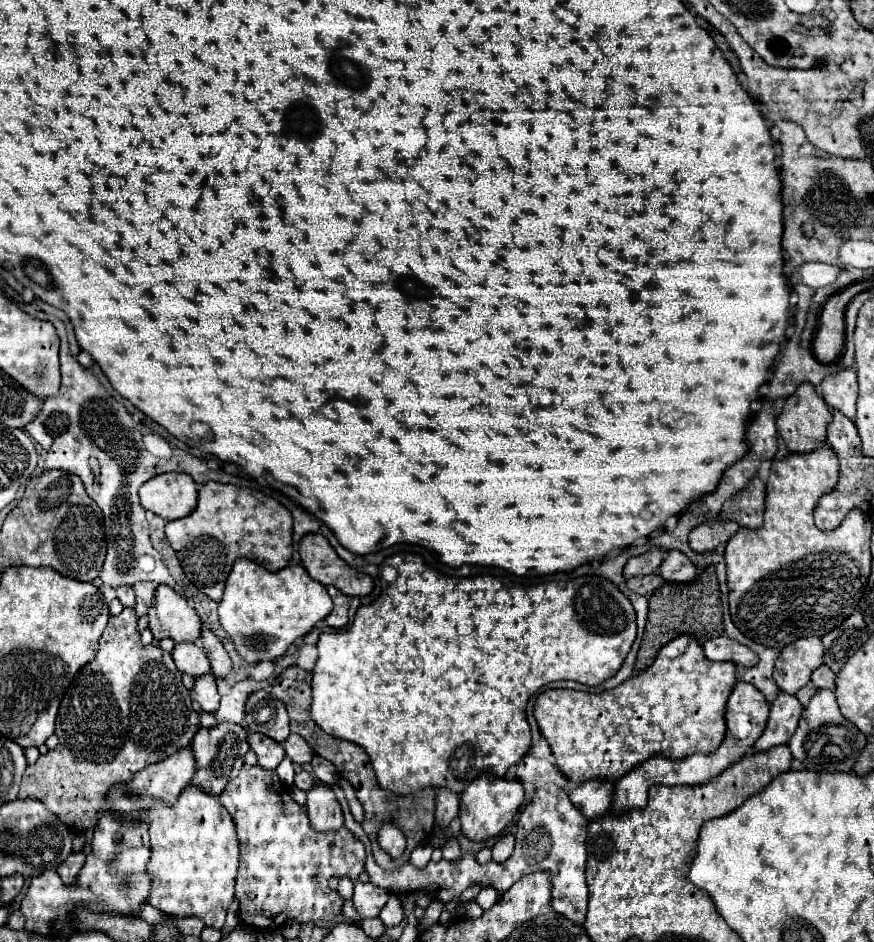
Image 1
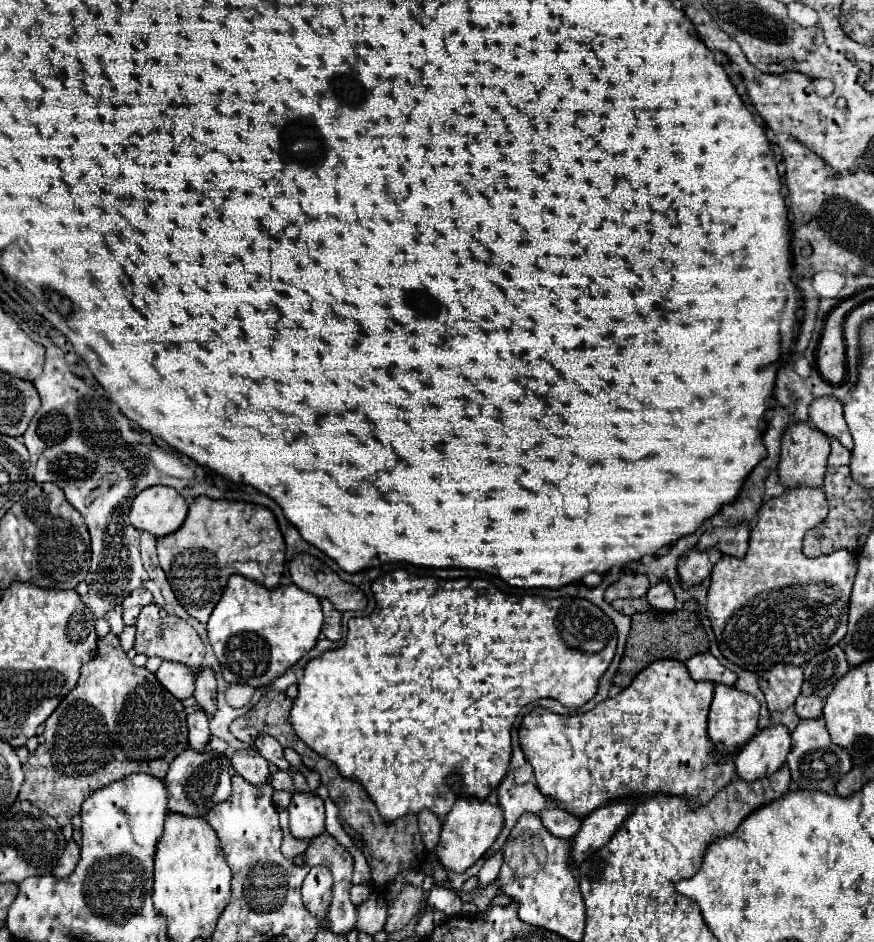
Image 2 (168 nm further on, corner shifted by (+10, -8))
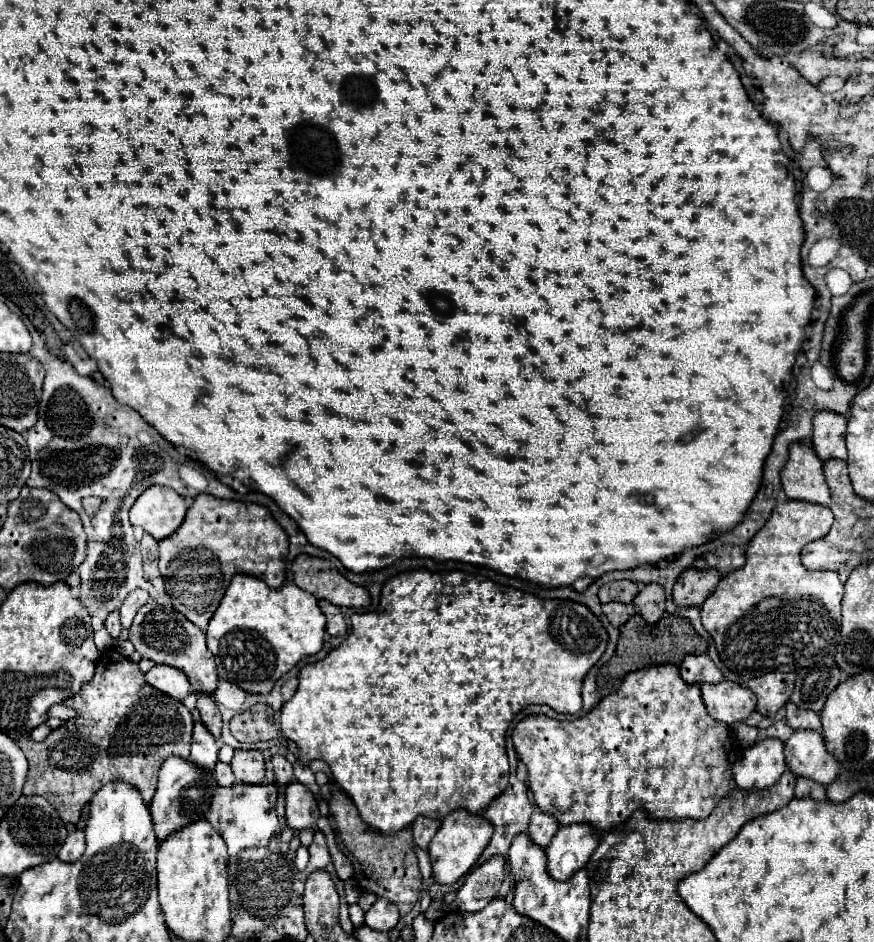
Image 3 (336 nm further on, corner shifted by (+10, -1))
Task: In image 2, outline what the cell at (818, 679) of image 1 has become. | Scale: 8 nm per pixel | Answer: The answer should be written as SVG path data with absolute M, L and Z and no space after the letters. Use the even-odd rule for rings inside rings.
M800 695L794 705L796 705L796 713L802 719L812 719L812 717L820 717L822 715L824 701L820 697L816 697L816 695Z

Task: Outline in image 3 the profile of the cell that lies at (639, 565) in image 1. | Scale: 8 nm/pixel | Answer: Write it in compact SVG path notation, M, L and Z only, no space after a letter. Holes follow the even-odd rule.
M620 580L620 582L608 582L600 588L598 598L602 604L608 602L622 602L622 604L630 604L634 600L634 596L638 594L638 586L628 582L628 580Z

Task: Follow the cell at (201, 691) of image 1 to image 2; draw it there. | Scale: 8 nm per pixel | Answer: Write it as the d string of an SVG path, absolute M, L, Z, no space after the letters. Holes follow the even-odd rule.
M200 707L188 715L188 733L190 733L190 747L196 751L204 751L210 739L210 729L208 729L208 715Z

